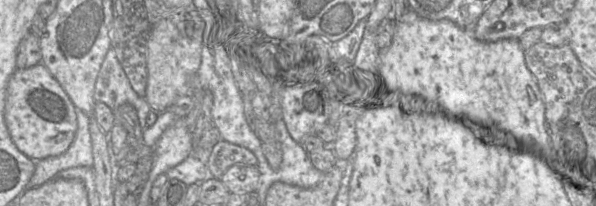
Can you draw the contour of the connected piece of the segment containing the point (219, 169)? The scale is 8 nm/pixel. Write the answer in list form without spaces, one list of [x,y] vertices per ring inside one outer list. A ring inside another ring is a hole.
[[[224,140],[218,141],[213,146],[206,162],[211,175],[217,179],[236,164],[257,166],[258,160],[250,150]]]

